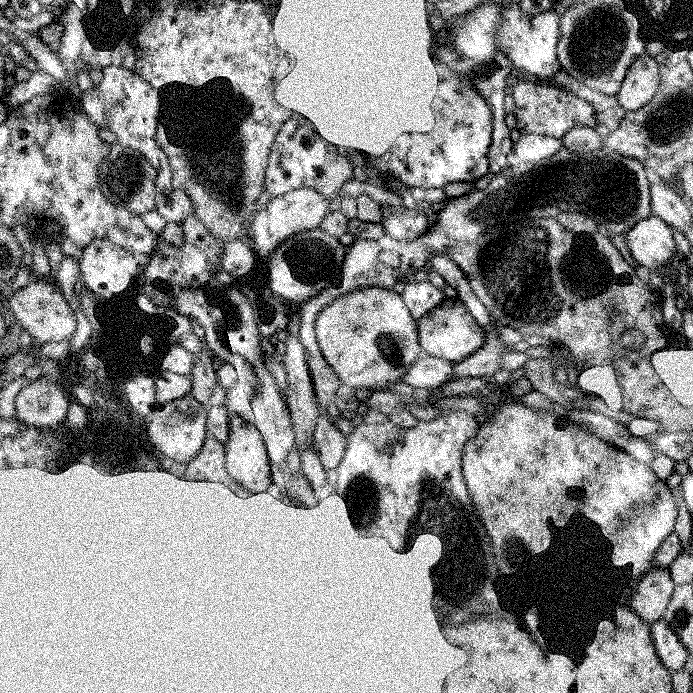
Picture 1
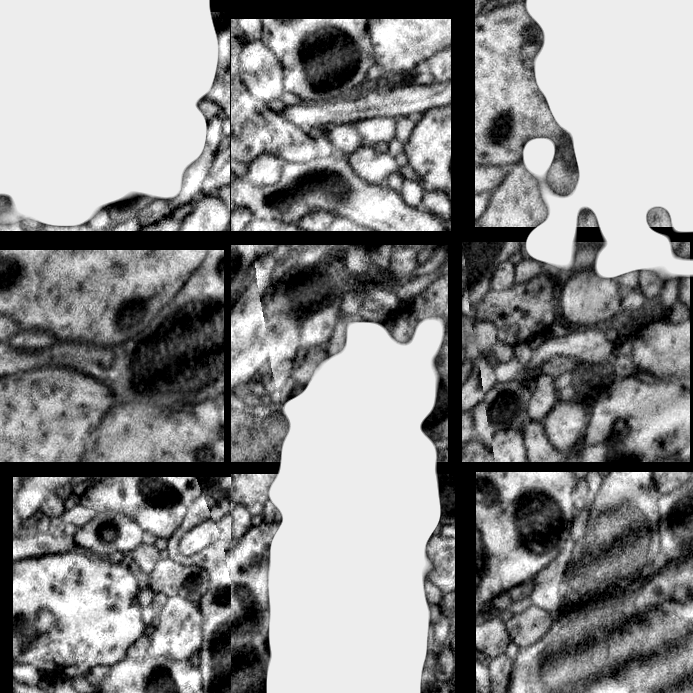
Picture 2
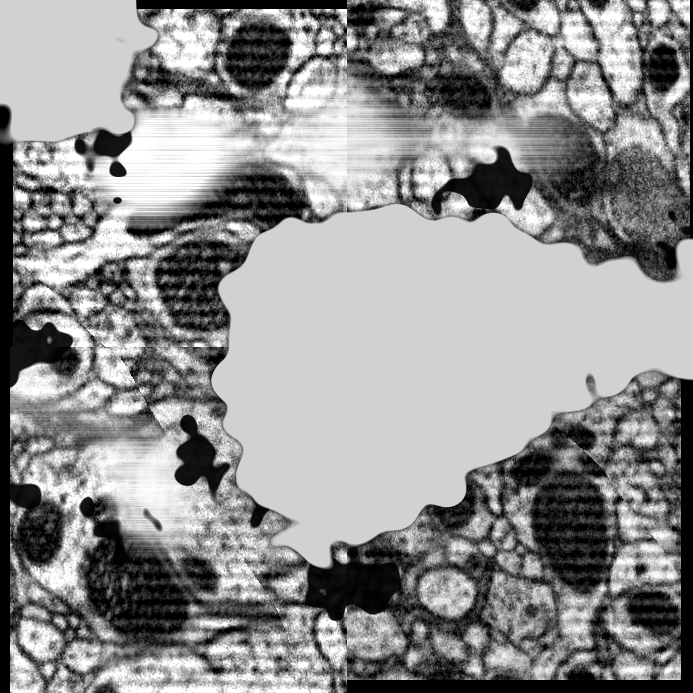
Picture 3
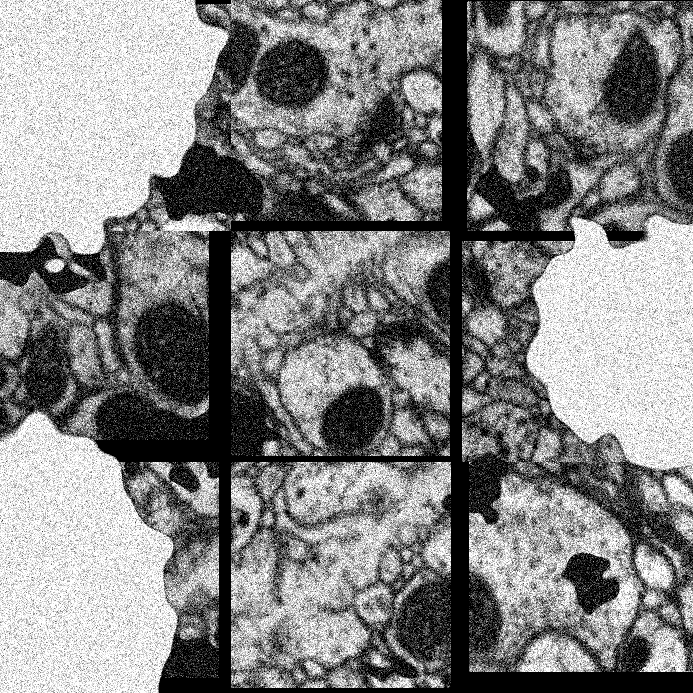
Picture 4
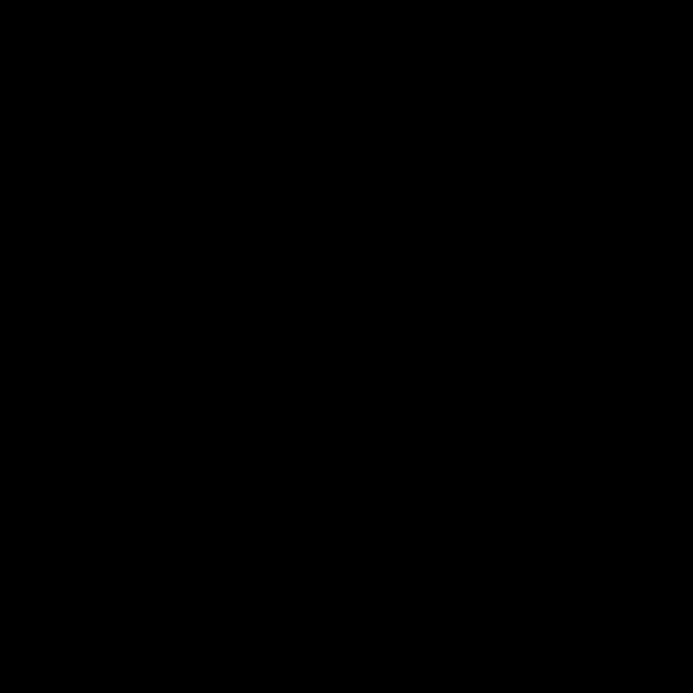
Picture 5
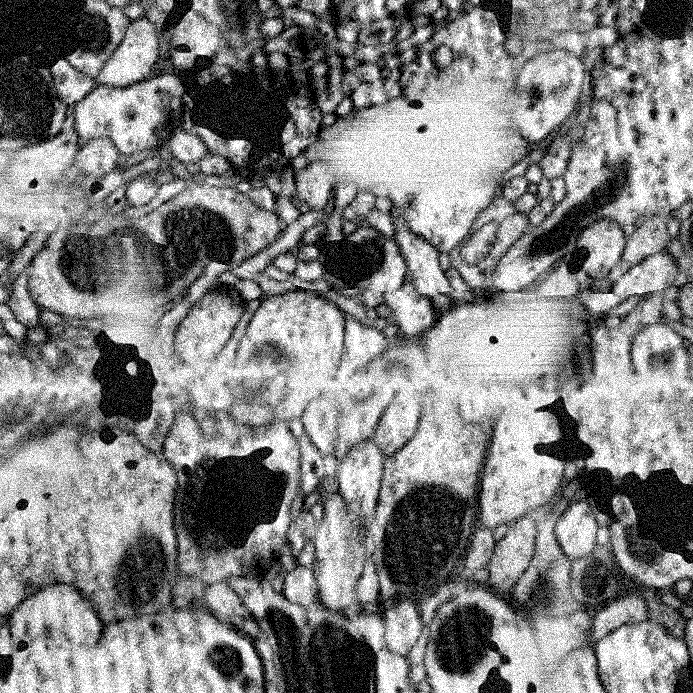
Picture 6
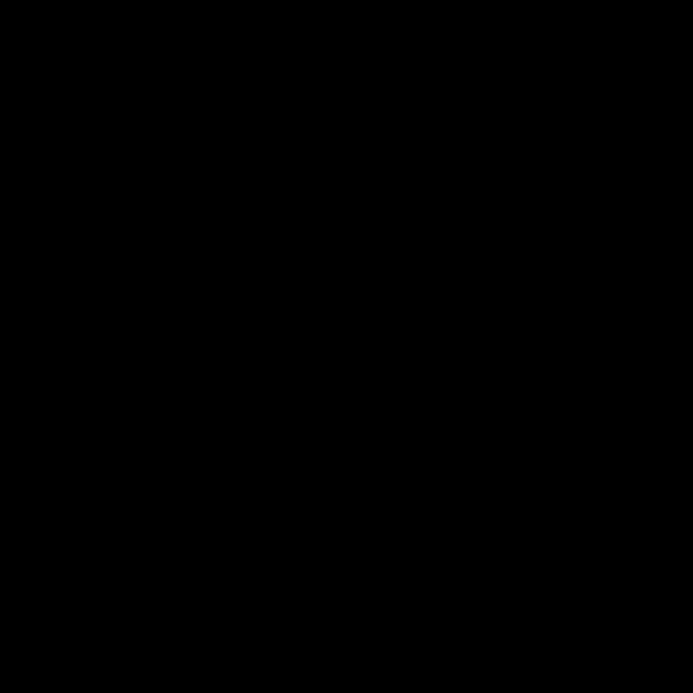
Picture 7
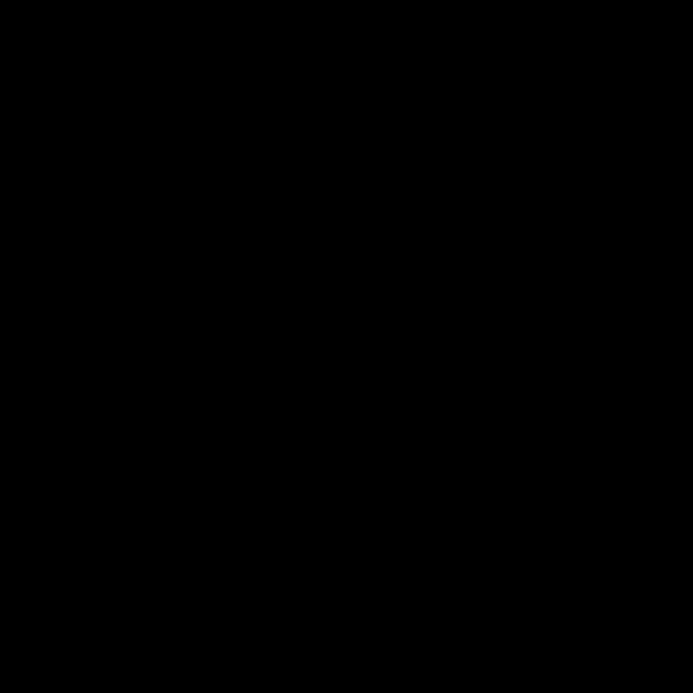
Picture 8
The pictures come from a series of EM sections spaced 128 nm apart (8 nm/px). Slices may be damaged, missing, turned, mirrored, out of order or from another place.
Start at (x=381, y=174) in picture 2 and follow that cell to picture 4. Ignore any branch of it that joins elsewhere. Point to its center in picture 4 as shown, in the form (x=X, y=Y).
(x=246, y=659)

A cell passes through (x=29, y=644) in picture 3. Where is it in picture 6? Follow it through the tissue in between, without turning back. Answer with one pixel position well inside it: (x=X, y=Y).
(x=298, y=587)

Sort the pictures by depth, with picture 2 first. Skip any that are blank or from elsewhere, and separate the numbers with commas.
2, 3, 1, 6, 4

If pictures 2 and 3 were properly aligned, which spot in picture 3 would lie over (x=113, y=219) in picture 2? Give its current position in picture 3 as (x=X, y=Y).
(x=676, y=95)

